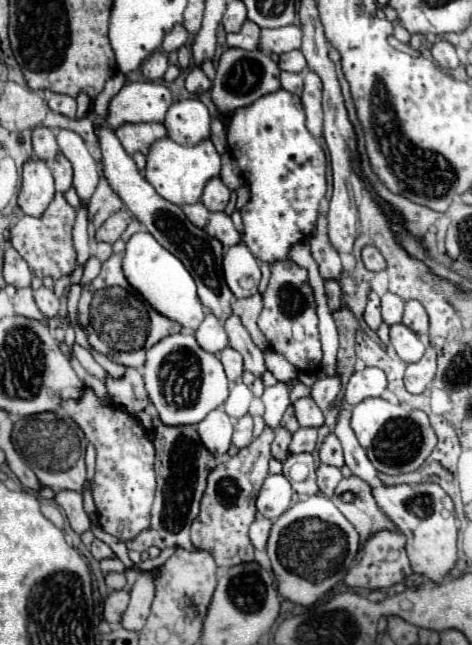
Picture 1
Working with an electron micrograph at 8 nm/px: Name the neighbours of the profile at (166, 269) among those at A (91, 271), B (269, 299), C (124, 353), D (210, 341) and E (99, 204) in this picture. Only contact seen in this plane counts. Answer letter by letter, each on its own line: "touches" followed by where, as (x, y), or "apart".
A: apart
B: apart
C: touches (144, 298)
D: touches (200, 322)
E: apart

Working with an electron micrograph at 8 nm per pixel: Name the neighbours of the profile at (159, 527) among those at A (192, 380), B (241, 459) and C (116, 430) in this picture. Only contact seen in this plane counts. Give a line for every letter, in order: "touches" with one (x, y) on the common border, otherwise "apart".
A: touches (173, 425)
B: touches (199, 504)
C: touches (154, 494)

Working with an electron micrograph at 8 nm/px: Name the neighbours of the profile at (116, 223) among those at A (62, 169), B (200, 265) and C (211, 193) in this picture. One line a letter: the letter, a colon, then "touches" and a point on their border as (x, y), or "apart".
A: apart
B: touches (130, 212)
C: apart

